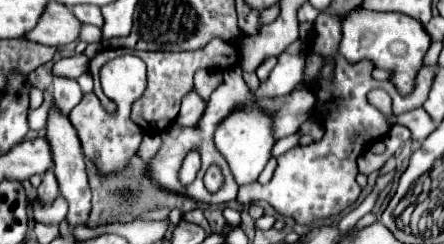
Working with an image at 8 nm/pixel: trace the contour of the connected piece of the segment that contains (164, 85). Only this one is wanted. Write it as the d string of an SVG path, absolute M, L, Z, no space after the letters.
M213 40L209 46L195 50L195 52L139 52L139 58L147 60L147 72L149 72L149 82L147 90L143 96L137 100L141 102L141 128L145 134L159 134L163 132L179 114L179 104L181 98L193 88L193 74L197 68L207 66L207 68L221 68L225 70L229 64L229 58L235 64L237 56L237 46Z

